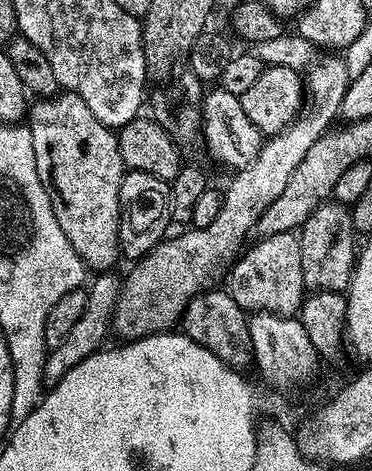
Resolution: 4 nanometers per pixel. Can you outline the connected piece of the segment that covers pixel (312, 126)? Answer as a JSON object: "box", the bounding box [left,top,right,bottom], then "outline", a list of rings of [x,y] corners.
{"box":[114,54,352,341],"outline":[[[335,54],[328,56],[331,56],[328,60],[320,59],[306,69],[305,103],[293,123],[283,131],[274,133],[264,143],[254,162],[232,175],[235,177],[227,192],[222,193],[223,205],[215,221],[204,228],[192,227],[180,231],[183,233],[172,240],[164,239],[136,263],[139,265],[128,274],[127,280],[125,276],[115,306],[114,335],[123,336],[119,338],[124,341],[140,340],[143,336],[174,329],[182,321],[189,301],[199,292],[214,289],[218,285],[215,283],[230,273],[231,265],[241,255],[243,239],[255,232],[255,223],[261,214],[265,214],[281,190],[289,186],[289,178],[293,178],[293,170],[297,170],[301,158],[309,154],[309,146],[313,146],[313,142],[317,142],[317,138],[323,136],[340,115],[345,90],[352,78],[346,72],[343,58]]]}

